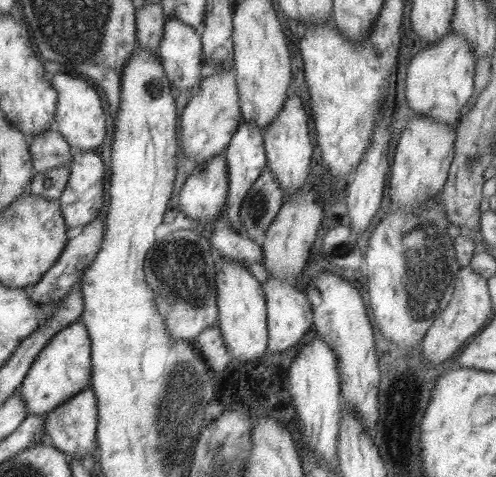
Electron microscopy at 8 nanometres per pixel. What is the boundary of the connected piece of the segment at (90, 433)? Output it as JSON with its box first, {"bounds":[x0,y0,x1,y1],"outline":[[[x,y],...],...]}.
{"bounds":[43,388,98,460],"outline":[[[89,388],[76,393],[64,404],[43,415],[44,432],[51,438],[52,445],[69,457],[77,456],[88,460],[96,443],[96,427],[98,426],[98,401]]]}

